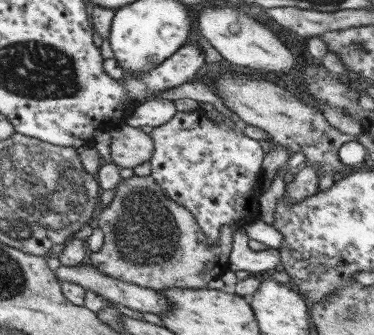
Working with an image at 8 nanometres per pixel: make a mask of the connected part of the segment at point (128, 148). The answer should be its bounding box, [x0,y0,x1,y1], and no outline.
[107,122,154,169]

